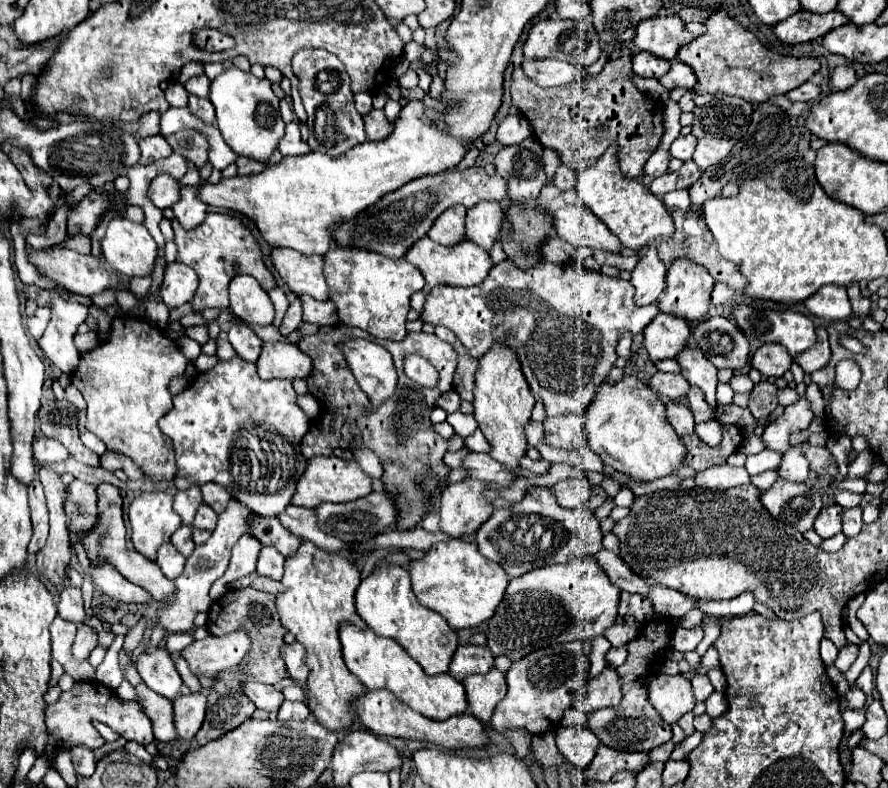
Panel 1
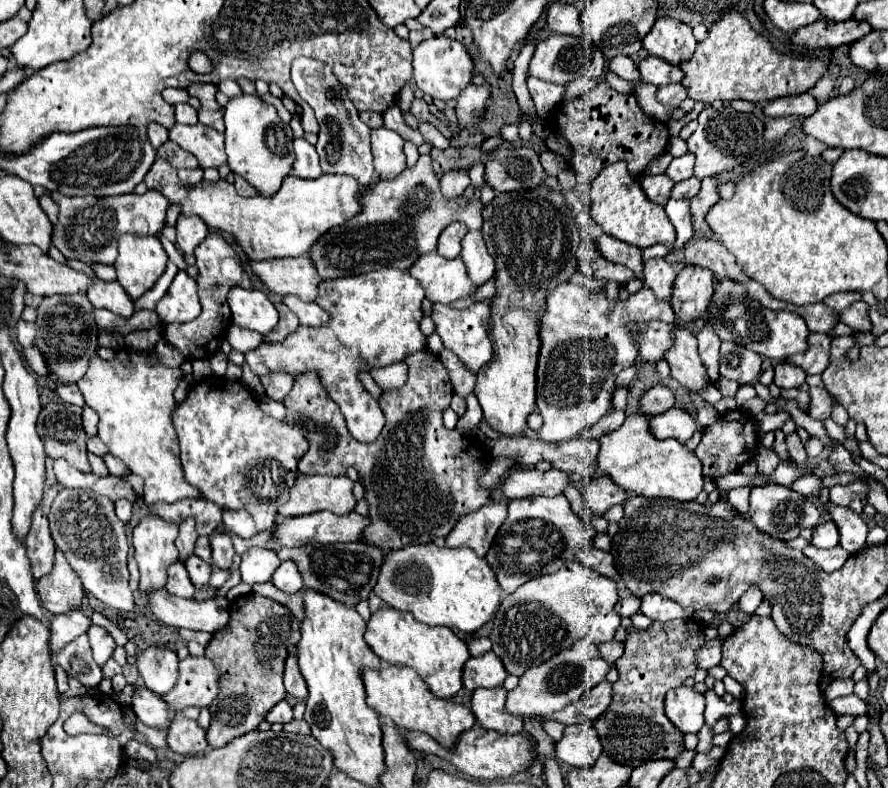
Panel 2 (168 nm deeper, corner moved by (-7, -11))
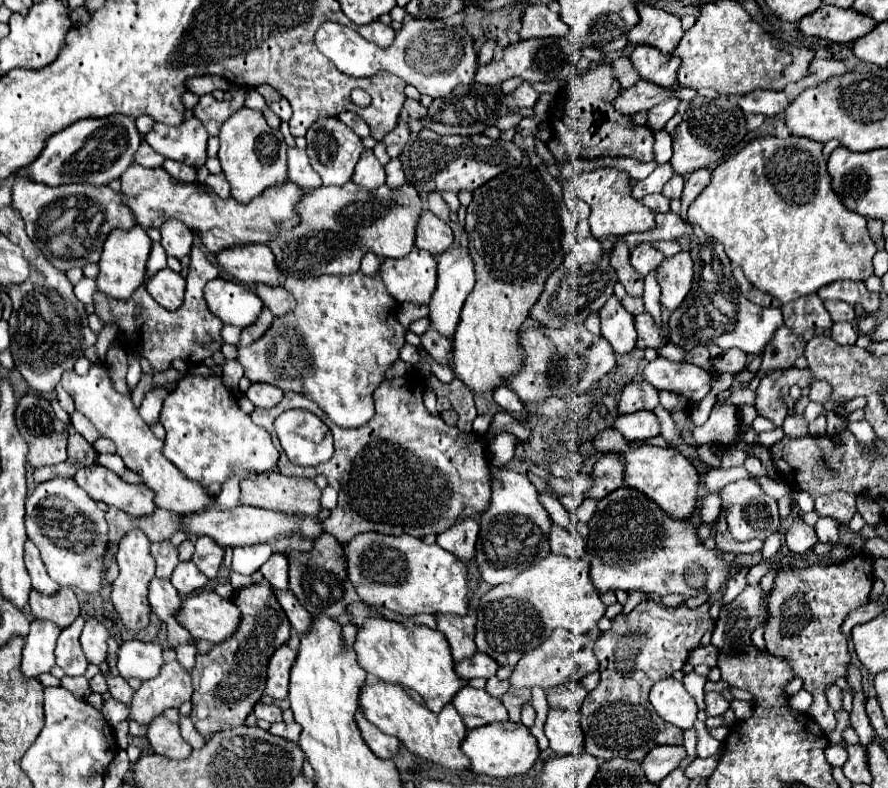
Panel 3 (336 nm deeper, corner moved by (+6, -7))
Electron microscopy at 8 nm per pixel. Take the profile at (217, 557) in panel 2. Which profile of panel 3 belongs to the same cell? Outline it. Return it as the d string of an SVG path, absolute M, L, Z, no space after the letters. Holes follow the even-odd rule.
M199 537L195 541L195 553L193 553L193 563L205 577L217 577L219 567L223 563L223 553L225 549L219 547L213 539L209 537Z

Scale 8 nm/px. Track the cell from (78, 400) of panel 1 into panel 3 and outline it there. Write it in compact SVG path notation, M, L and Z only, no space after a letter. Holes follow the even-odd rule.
M79 411L73 413L71 423L73 423L73 427L75 427L75 429L77 429L89 443L95 443L95 441L101 437L101 433L93 427L93 423L91 423L83 413L79 413Z

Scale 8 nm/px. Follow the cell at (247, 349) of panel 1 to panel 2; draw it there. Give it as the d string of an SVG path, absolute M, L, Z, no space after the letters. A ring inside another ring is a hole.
M392 267L322 281L316 303L328 311L328 325L300 325L298 331L288 335L282 343L260 343L256 349L244 353L246 363L258 377L274 371L292 375L300 375L308 369L316 371L328 389L328 395L344 413L350 435L358 441L372 443L384 427L384 413L356 375L366 369L364 363L370 367L392 365L402 361L408 351L420 351L420 347L426 345L426 337L420 331L422 299L424 287L416 283L408 271L396 271Z

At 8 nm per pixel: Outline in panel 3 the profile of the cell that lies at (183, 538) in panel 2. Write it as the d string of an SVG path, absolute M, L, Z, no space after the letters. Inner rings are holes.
M161 541L161 543L153 543L151 545L151 555L157 563L155 569L155 577L159 579L169 579L175 565L179 563L177 559L177 547L173 547L169 541Z

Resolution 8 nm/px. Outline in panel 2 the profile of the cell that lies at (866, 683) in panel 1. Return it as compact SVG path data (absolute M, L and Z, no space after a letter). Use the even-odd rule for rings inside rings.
M854 694L832 700L829 705L836 715L850 714L854 717L865 715L868 705L865 700L860 699Z

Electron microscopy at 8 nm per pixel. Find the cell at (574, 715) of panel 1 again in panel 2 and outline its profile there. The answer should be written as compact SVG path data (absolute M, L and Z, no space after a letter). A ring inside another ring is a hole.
M544 721L544 729L546 729L546 733L548 733L554 741L560 741L562 735L564 735L566 725L560 723L560 721Z

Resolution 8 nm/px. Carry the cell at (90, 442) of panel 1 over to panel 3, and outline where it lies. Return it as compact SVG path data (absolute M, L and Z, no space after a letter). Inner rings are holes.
M101 455L99 463L103 467L107 467L109 471L113 471L115 475L121 475L125 471L125 463L123 463L123 459L119 455Z

